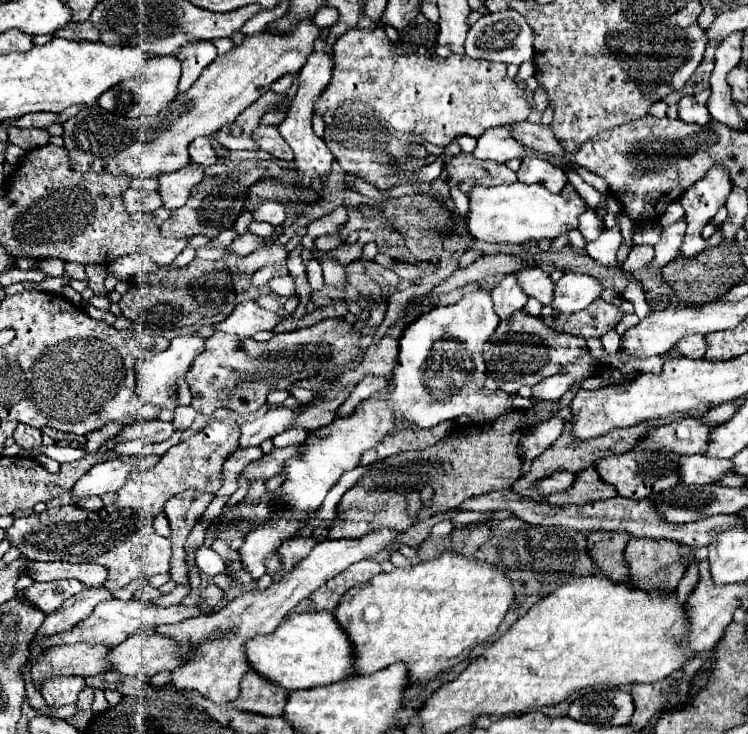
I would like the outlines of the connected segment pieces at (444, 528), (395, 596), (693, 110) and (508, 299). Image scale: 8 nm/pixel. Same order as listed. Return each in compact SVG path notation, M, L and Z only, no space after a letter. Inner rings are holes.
M442 520L442 522L434 524L434 528L432 528L432 532L430 532L430 538L440 538L440 536L448 536L448 534L452 532L452 528L454 528L454 524L452 524L450 520Z
M444 552L440 558L416 562L406 572L400 568L382 572L370 582L350 588L332 610L340 628L354 646L354 674L366 676L394 662L404 662L410 672L410 686L434 680L440 672L464 662L478 644L484 644L496 634L498 624L506 616L514 600L512 584L504 570L492 564L478 564L476 558L464 558L454 552Z
M684 96L678 102L678 118L688 124L700 124L700 126L710 122L710 114L706 112L706 106L696 104L692 96Z
M508 274L492 290L492 300L494 300L494 312L500 316L500 320L510 320L514 312L524 308L528 296L518 288L514 274Z

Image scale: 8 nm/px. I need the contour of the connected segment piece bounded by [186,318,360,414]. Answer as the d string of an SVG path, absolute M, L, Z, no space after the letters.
M330 318L308 328L274 334L268 342L256 342L252 338L240 340L238 336L216 332L206 340L206 350L194 360L190 372L186 374L186 382L192 392L192 408L202 414L212 414L216 408L226 408L238 414L252 414L266 404L266 396L272 388L288 388L298 380L312 378L318 372L320 374L334 372L338 370L338 366L348 364L350 352L358 352L358 344L360 344L360 332L344 318Z

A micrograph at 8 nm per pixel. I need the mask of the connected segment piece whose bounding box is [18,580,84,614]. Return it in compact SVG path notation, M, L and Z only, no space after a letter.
M54 580L54 582L34 582L24 592L18 592L18 596L30 600L38 610L48 614L48 612L58 610L62 600L82 590L84 586L78 580Z

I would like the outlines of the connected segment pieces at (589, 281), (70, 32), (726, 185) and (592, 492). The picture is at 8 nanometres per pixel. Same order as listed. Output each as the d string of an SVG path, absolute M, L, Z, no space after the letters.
M564 272L564 276L554 284L554 300L550 306L558 314L572 314L590 306L600 298L602 290L602 284L592 276Z
M86 20L86 22L70 22L64 28L60 28L54 36L68 38L68 40L90 40L90 42L100 40L98 30L92 26L90 20Z
M718 166L712 168L698 184L690 186L684 196L680 198L684 206L684 220L688 224L684 242L680 248L680 256L694 258L698 256L706 246L704 238L700 236L702 228L716 216L716 212L726 204L726 196L730 194L730 176L726 168Z
M594 466L586 468L586 472L578 474L578 480L574 482L574 488L570 488L570 492L558 492L558 494L550 494L546 498L546 502L550 502L552 506L584 506L590 502L598 502L598 500L608 500L618 496L614 492L614 488L610 488L610 484L602 484L602 480L598 480L598 474L594 472Z

